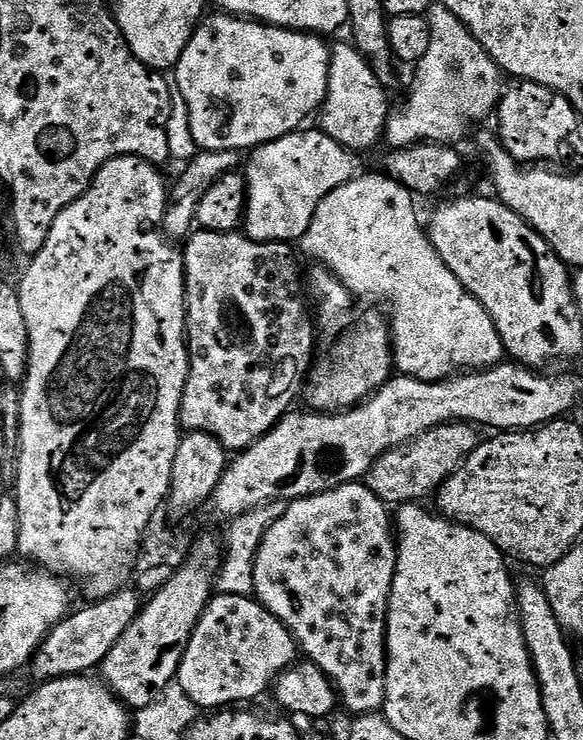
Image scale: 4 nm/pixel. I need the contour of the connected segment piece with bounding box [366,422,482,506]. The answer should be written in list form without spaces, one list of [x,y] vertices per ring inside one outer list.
[[[467,422],[440,424],[382,454],[366,477],[368,488],[389,506],[423,501],[423,496],[435,493],[448,476],[459,470],[470,453],[481,443],[477,429]]]

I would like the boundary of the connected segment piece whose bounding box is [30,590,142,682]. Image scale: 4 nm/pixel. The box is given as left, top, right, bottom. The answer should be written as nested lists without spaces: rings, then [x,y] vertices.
[[[121,590],[113,596],[107,596],[105,600],[89,603],[89,608],[77,607],[60,623],[55,624],[30,660],[30,669],[37,676],[37,681],[57,680],[59,676],[79,676],[99,669],[106,654],[110,654],[114,642],[126,634],[126,626],[134,622],[142,607],[142,596],[140,600],[138,593],[128,591]]]

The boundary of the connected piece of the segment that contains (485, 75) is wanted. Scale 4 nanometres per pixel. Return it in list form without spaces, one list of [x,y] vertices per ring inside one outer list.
[[[434,2],[426,13],[430,22],[429,49],[425,57],[421,58],[414,66],[411,94],[406,100],[404,108],[398,112],[393,111],[388,118],[385,128],[384,140],[393,148],[408,148],[410,145],[429,143],[446,144],[454,146],[458,144],[466,134],[471,124],[489,118],[495,113],[503,96],[504,74],[497,63],[486,53],[485,48],[472,34],[469,28],[446,6]]]

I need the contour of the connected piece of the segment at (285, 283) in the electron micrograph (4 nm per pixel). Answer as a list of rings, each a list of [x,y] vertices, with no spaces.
[[[203,230],[193,231],[188,237],[182,248],[184,257],[184,285],[186,286],[186,302],[188,304],[188,377],[186,378],[186,386],[184,387],[184,397],[180,399],[180,423],[188,432],[205,432],[211,436],[216,436],[218,442],[222,442],[222,446],[231,450],[233,453],[239,454],[255,444],[260,437],[266,435],[277,422],[293,407],[292,391],[296,388],[296,383],[300,380],[300,372],[307,373],[310,365],[313,363],[314,355],[312,356],[312,328],[314,332],[314,320],[310,315],[310,304],[306,299],[306,288],[302,283],[302,268],[296,265],[296,260],[292,257],[291,247],[288,244],[259,244],[256,240],[248,239],[244,234],[233,234],[231,232],[205,232]]]

